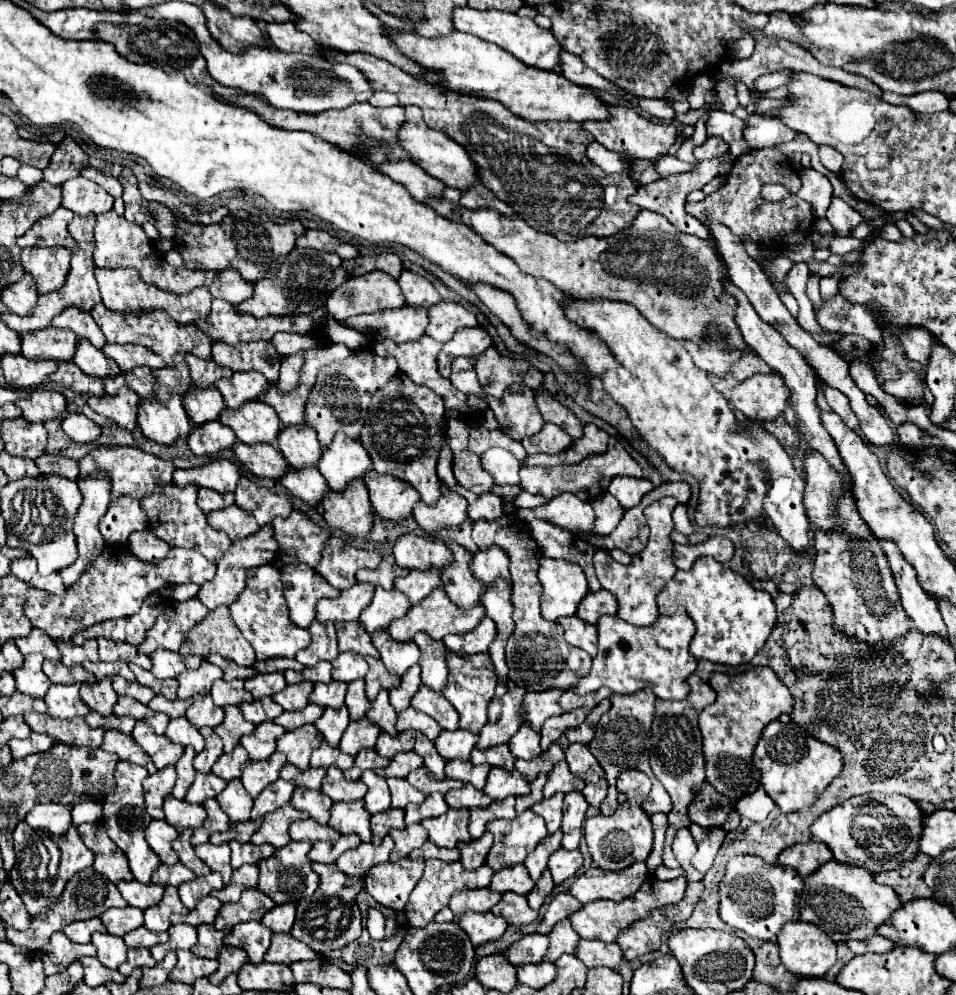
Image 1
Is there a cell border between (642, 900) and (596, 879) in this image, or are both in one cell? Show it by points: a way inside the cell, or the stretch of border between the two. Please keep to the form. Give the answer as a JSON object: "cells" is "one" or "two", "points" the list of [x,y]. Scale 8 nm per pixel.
{"cells":"two","points":[[583,905],[598,900],[621,902],[623,899],[633,896],[651,875]]}

